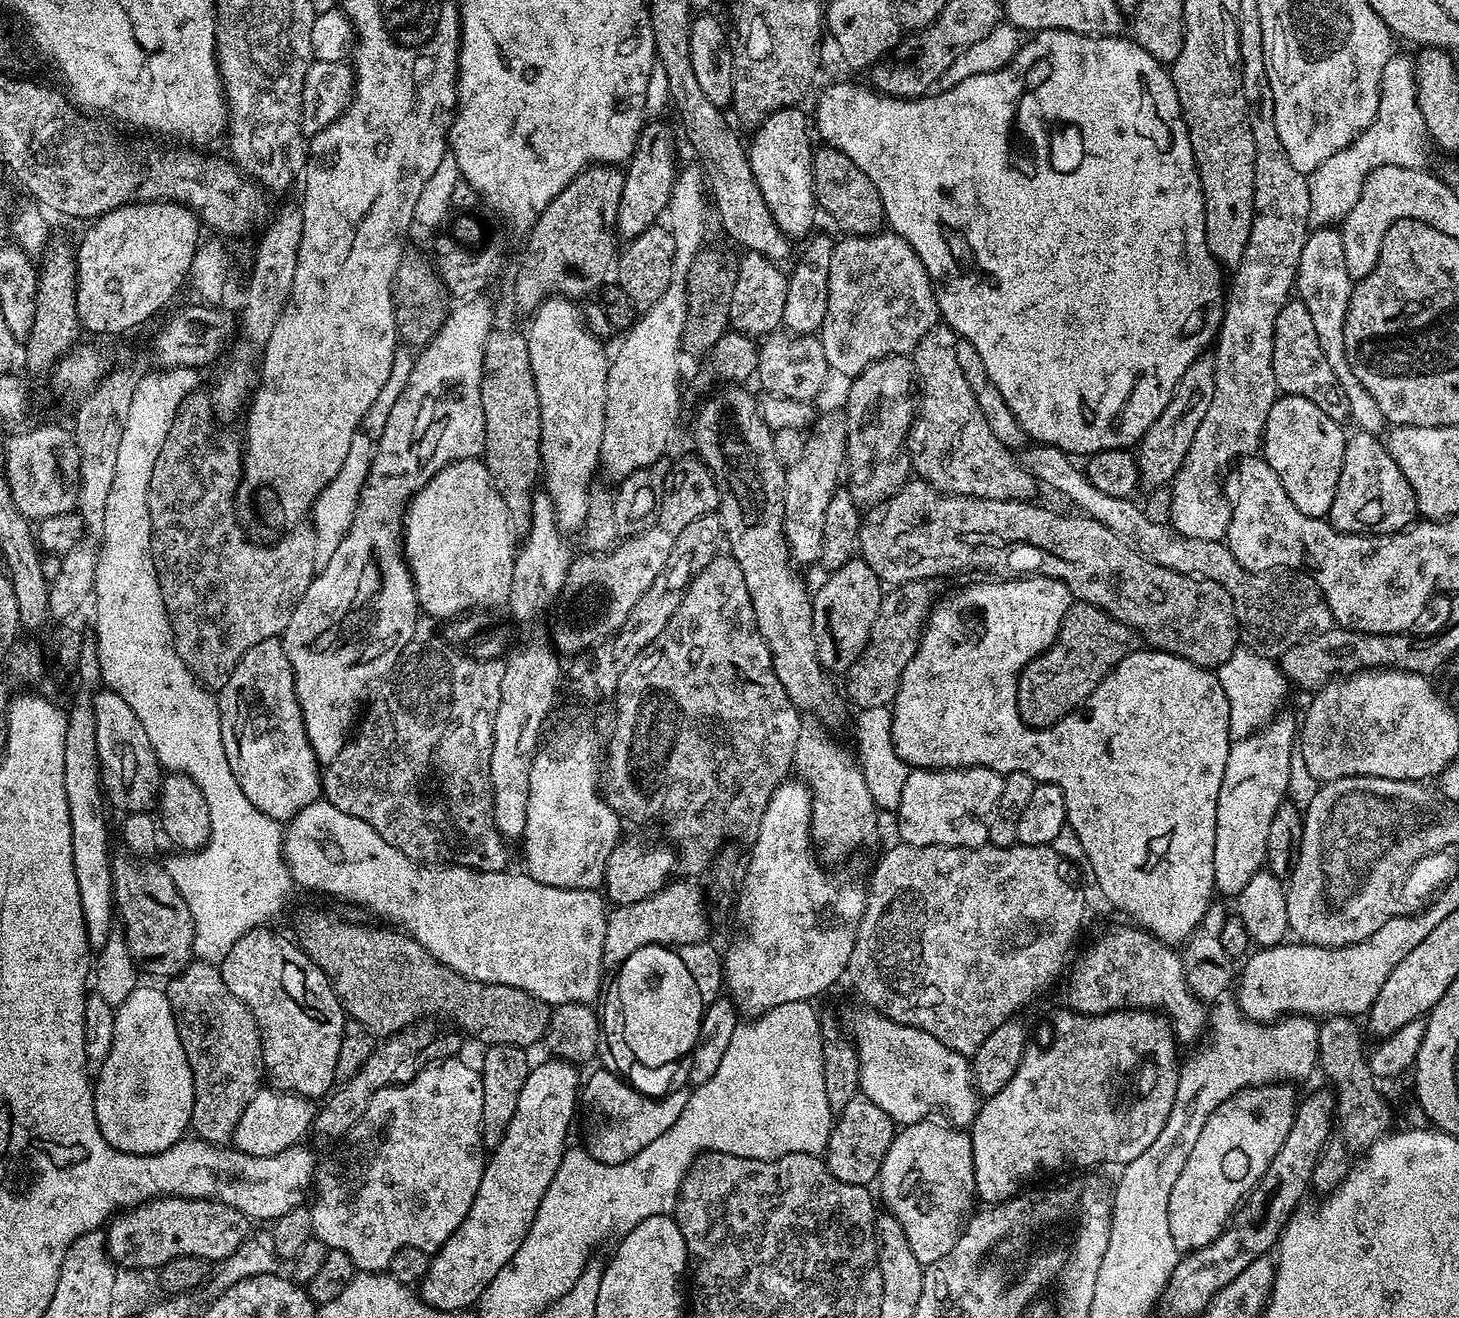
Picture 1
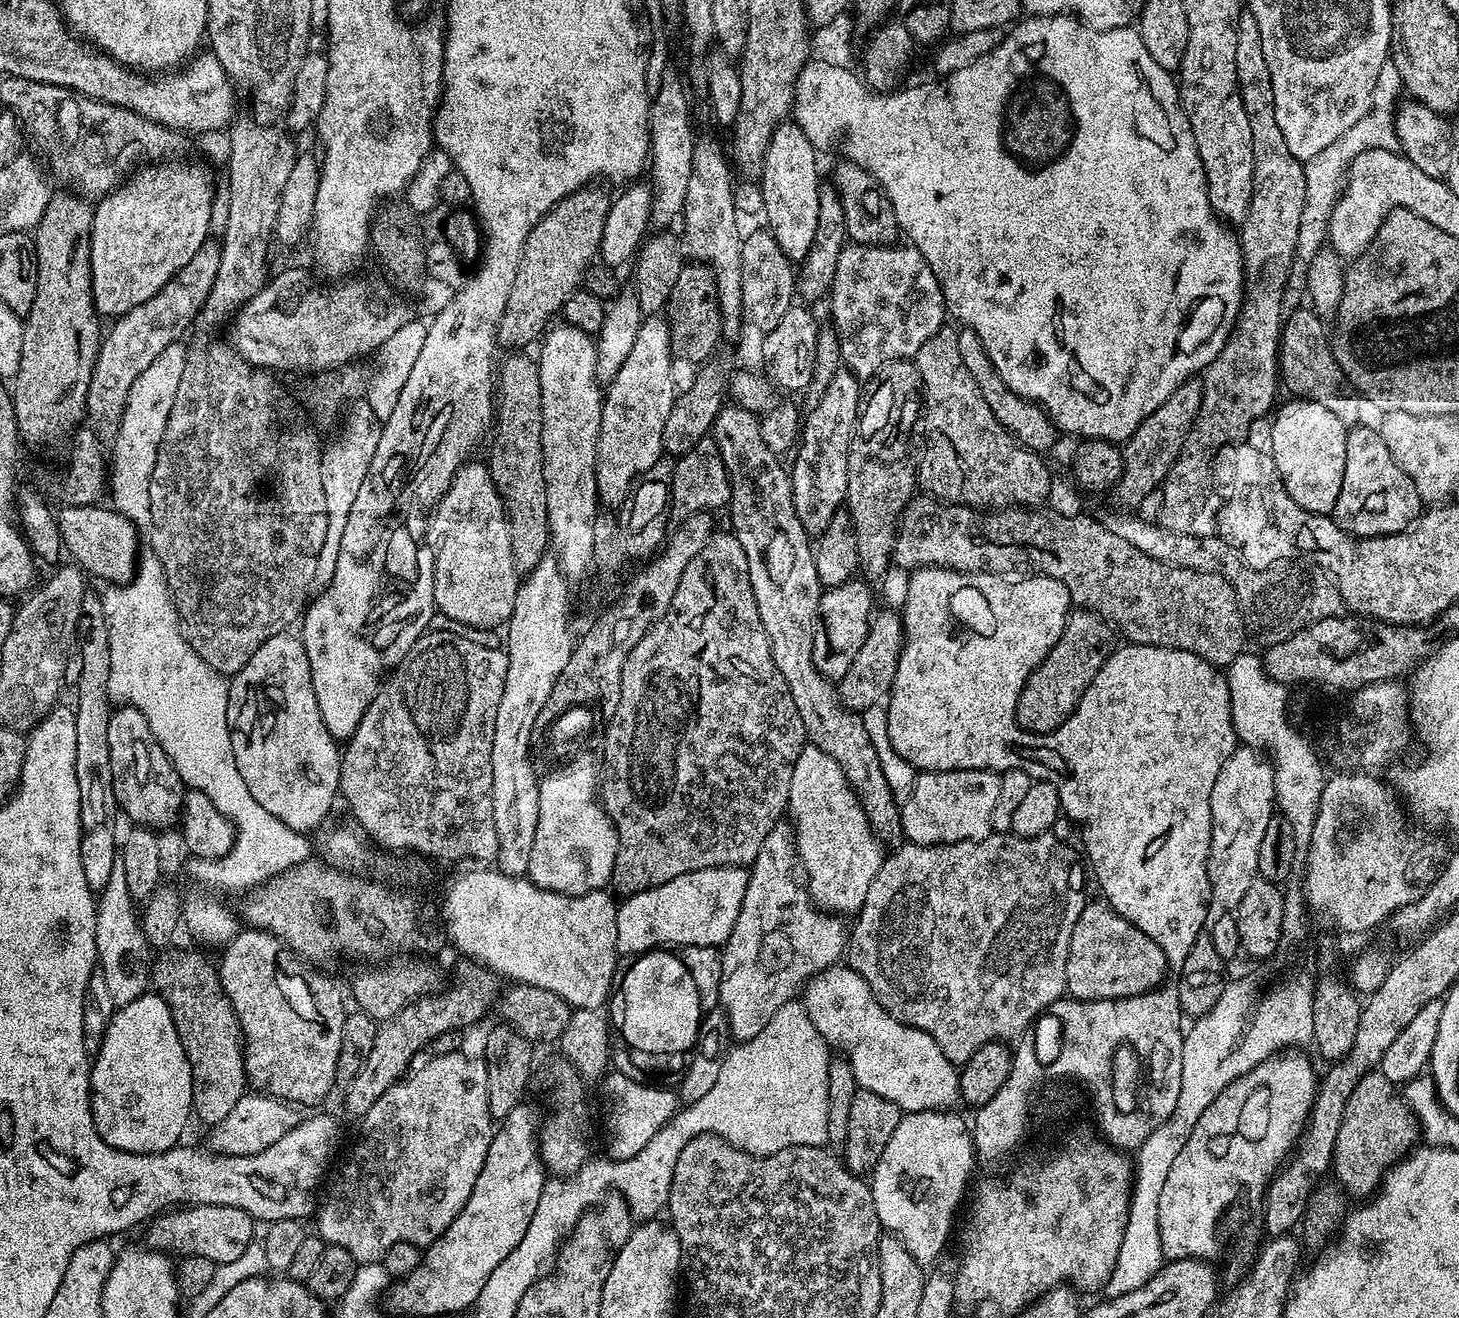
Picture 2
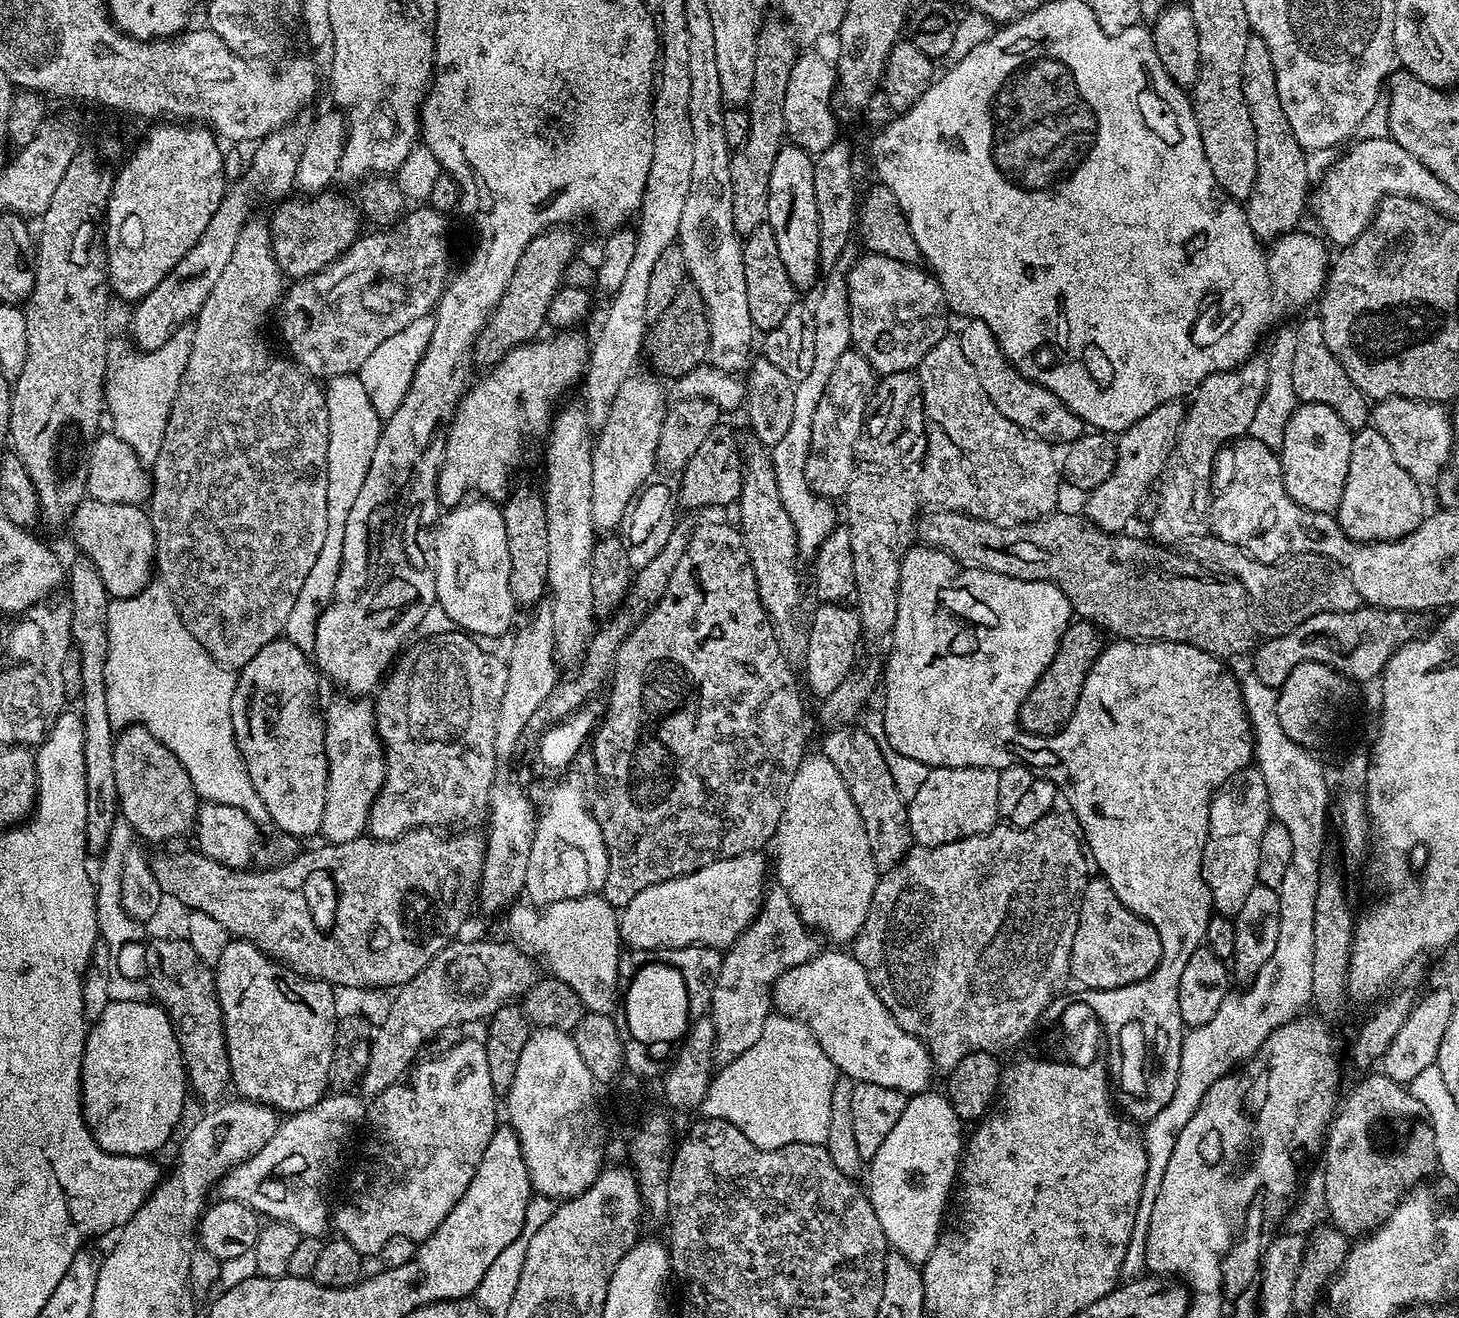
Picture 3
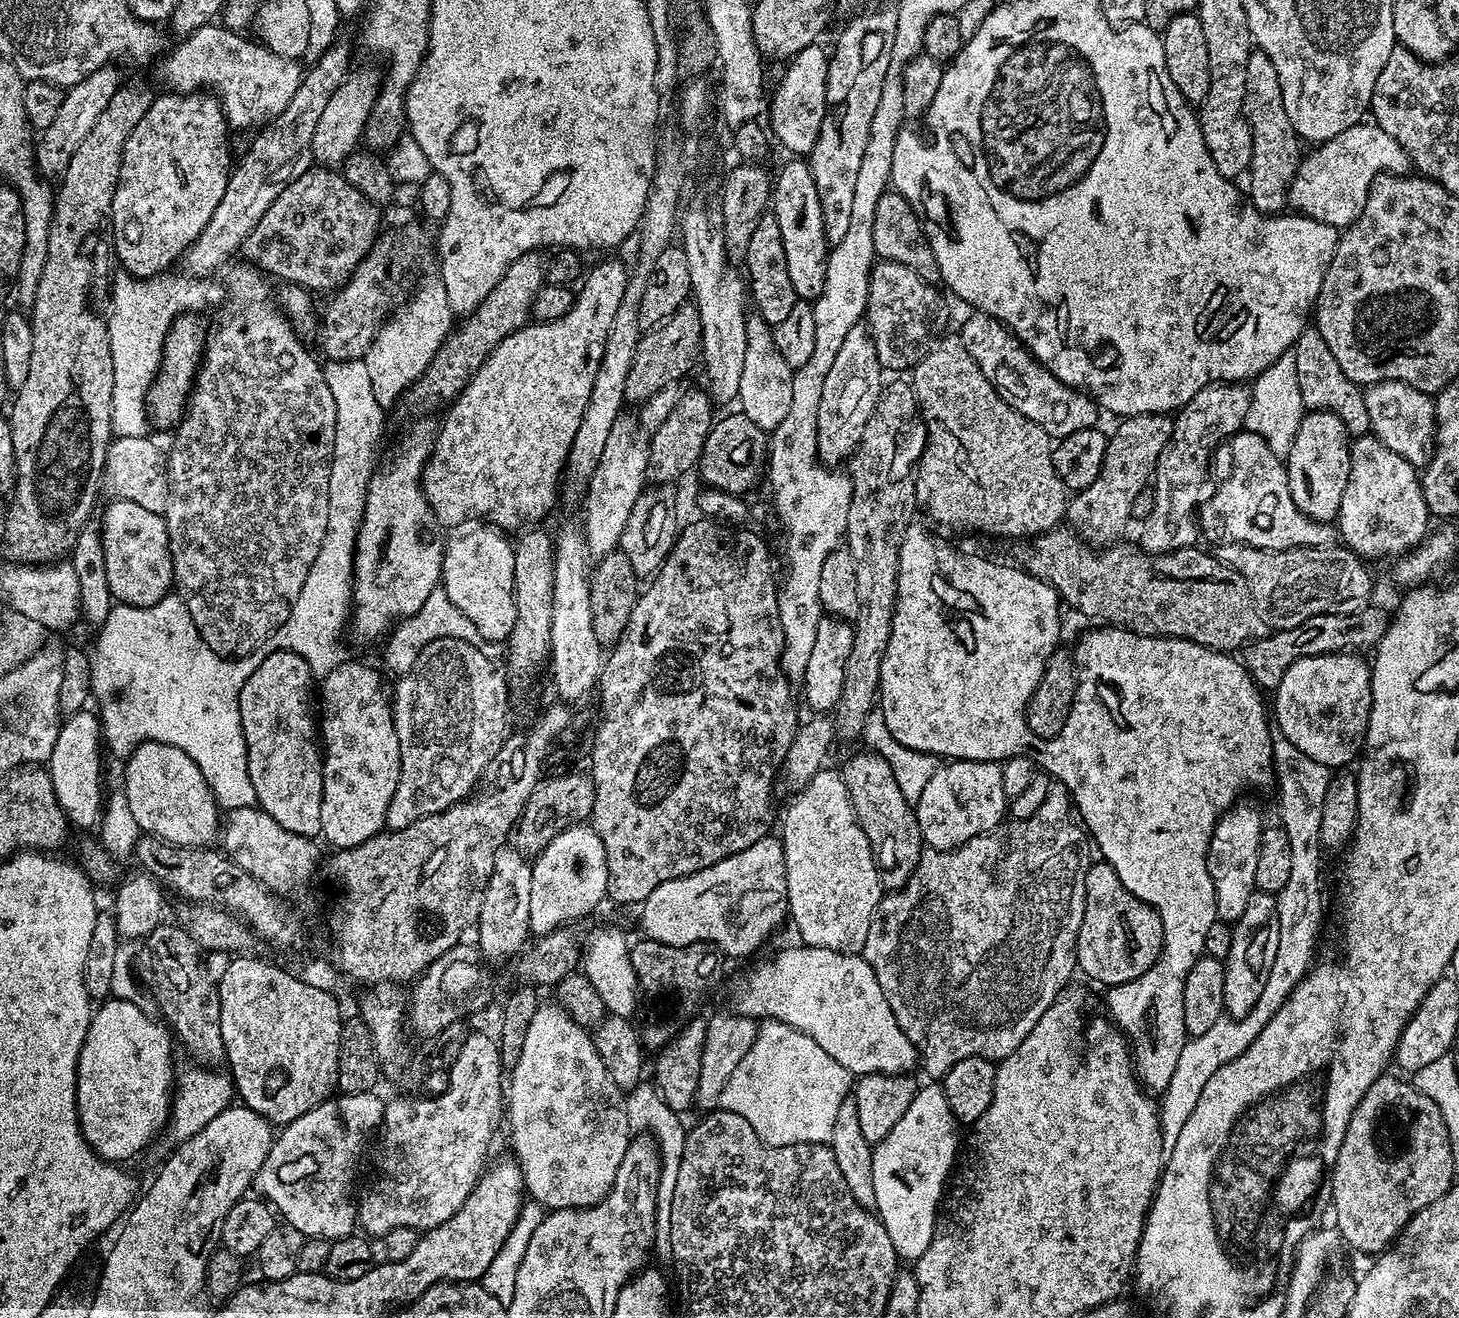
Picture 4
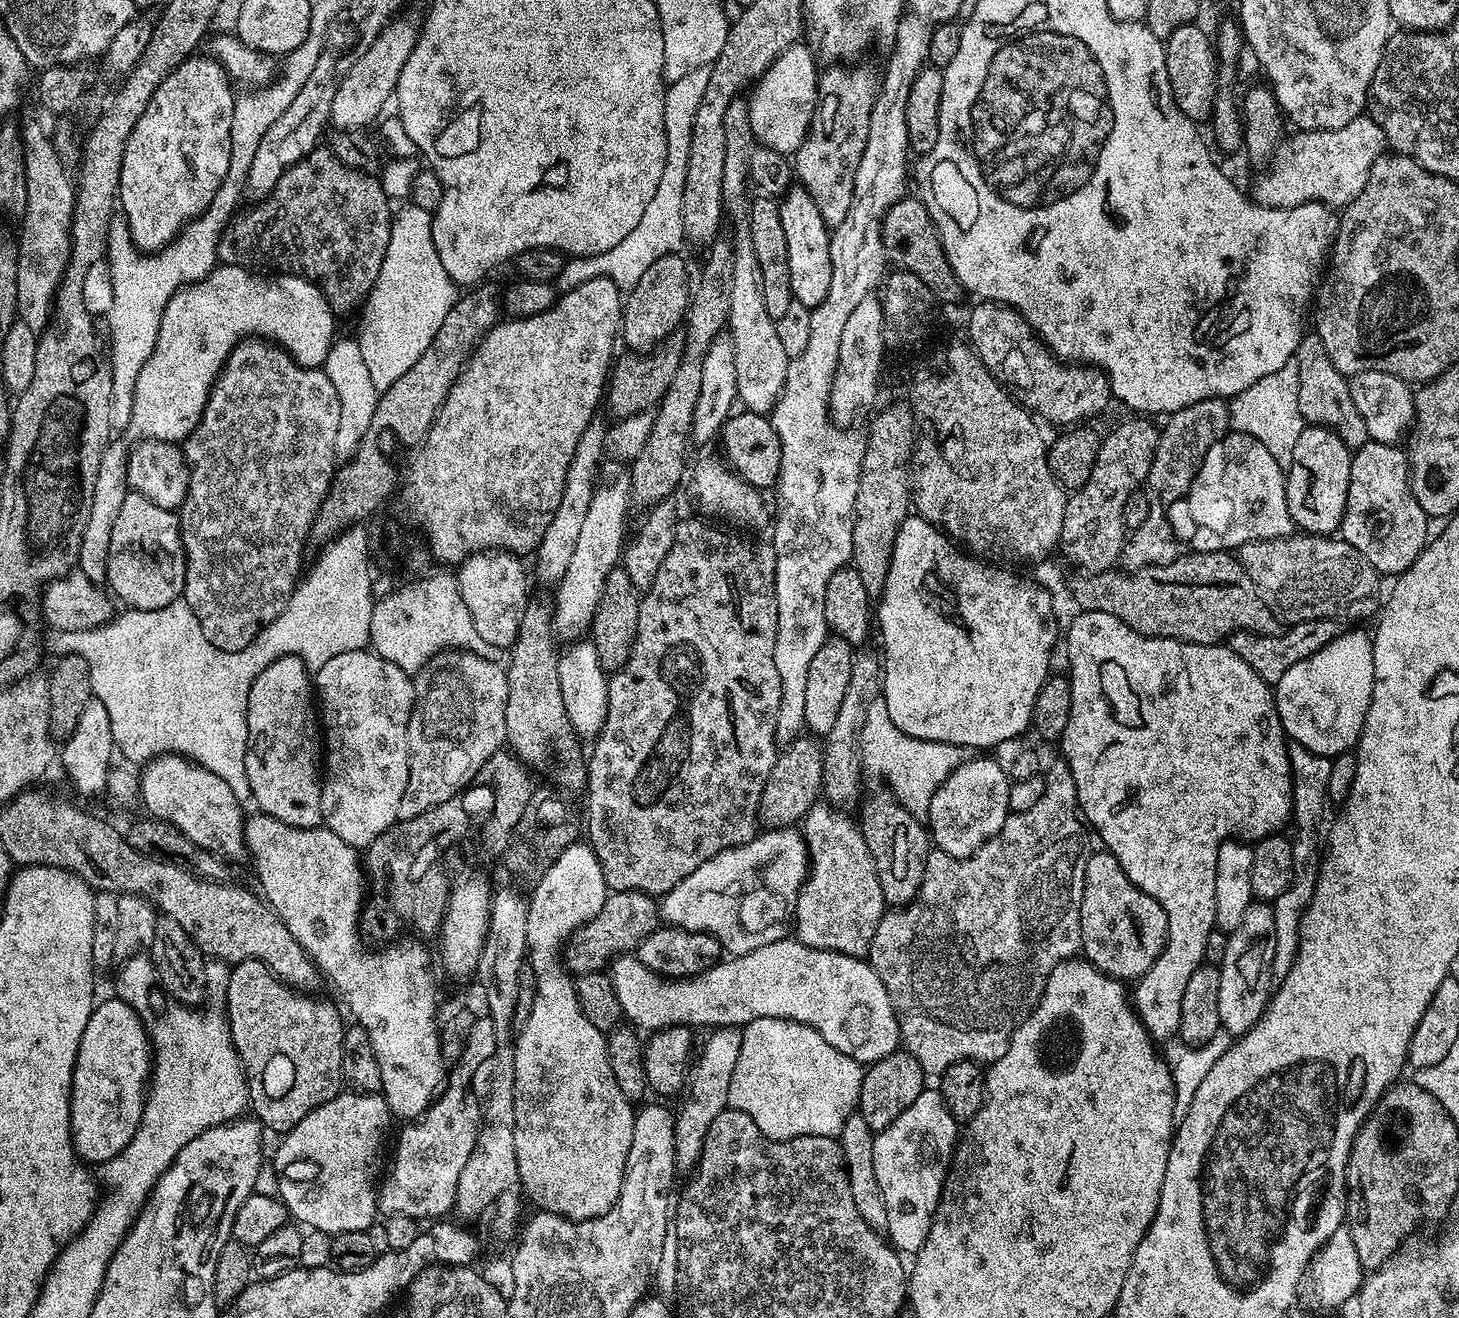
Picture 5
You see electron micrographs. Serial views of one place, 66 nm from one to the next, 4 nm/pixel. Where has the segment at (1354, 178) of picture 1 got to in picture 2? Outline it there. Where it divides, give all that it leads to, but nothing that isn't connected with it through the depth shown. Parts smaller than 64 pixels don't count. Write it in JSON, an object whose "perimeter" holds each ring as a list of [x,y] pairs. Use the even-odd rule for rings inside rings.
{"perimeter":[[[1386,63],[1378,74],[1378,82],[1374,82],[1374,94],[1370,102],[1370,110],[1338,142],[1330,142],[1326,150],[1314,154],[1304,164],[1306,174],[1306,206],[1302,206],[1302,226],[1298,226],[1298,242],[1296,255],[1301,261],[1307,262],[1314,258],[1314,254],[1325,247],[1328,240],[1328,223],[1334,206],[1340,200],[1340,195],[1348,183],[1348,173],[1352,170],[1352,163],[1366,150],[1397,151],[1400,139],[1396,133],[1396,109],[1402,103],[1401,94],[1405,91],[1402,74],[1398,74],[1398,66]]]}

